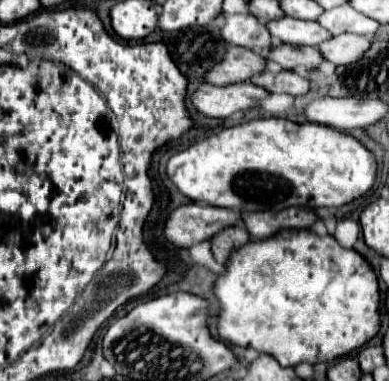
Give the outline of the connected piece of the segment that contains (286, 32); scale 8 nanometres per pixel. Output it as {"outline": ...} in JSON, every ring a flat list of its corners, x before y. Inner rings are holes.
{"outline":[[288,16,272,20,266,26,276,40,288,42,288,46,320,46,320,42,332,38,332,34,328,34,328,30,318,26,318,22,306,22]]}

